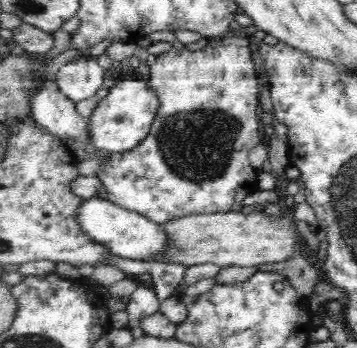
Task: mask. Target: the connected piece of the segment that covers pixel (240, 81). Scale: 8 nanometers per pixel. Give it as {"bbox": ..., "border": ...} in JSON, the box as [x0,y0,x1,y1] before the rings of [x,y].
{"bbox":[97,33,261,225],"border":[[[229,33],[220,38],[211,39],[203,49],[198,51],[192,52],[187,47],[183,47],[181,50],[172,48],[157,55],[155,62],[151,65],[149,81],[151,82],[151,87],[155,88],[155,91],[159,94],[161,107],[149,135],[135,149],[128,152],[113,153],[108,162],[102,165],[101,169],[97,172],[98,178],[102,179],[108,193],[108,201],[125,210],[142,214],[144,217],[160,223],[160,225],[166,225],[190,215],[232,211],[235,203],[242,202],[248,194],[256,192],[259,188],[259,172],[250,165],[248,152],[256,144],[260,144],[260,134],[258,133],[258,127],[261,124],[259,120],[260,85],[258,84],[258,78],[259,76],[256,75],[256,68],[254,67],[254,58],[252,58],[252,46],[247,35],[240,37]]]}

